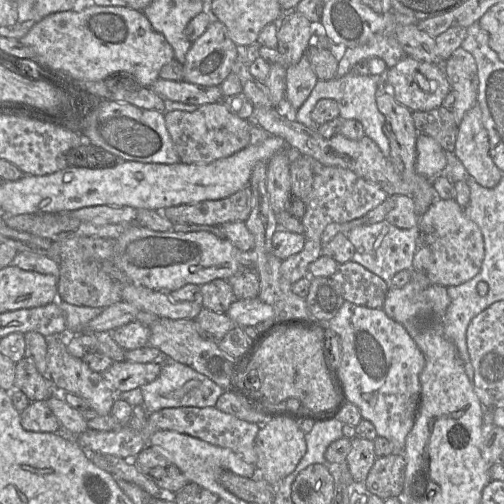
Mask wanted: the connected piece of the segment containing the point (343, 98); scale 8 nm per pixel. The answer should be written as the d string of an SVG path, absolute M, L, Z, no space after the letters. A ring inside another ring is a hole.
M349 72L343 77L334 77L331 80L318 80L303 105L292 112L293 119L307 127L315 127L311 117L315 104L323 98L334 99L339 107L339 117L343 120L355 119L360 121L365 135L371 138L379 146L382 153L389 158L390 143L383 131L385 118L378 110L376 103L376 94L380 88L380 80L382 79L377 79L373 75L359 75L354 72Z

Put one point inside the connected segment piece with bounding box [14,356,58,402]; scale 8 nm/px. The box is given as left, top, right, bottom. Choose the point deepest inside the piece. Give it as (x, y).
(36, 386)

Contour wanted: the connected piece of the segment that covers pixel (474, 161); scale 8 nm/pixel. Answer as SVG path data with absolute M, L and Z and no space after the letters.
M478 104L467 111L460 121L453 152L478 184L493 188L499 183L503 173L489 154L488 133Z

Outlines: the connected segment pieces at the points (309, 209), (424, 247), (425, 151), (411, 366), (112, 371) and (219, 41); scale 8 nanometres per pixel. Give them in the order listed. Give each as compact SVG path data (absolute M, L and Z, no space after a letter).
M325 165L318 168L313 177L310 194L302 199L306 206L306 212L301 218L304 226L305 244L299 253L282 260L280 265L282 276L291 284L305 276L309 276L309 265L322 255L321 237L325 227L332 222L343 224L360 218L388 197L388 194L379 186L347 168Z
M437 198L420 217L417 227L419 237L412 270L423 272L432 284L445 287L460 285L480 272L485 255L483 235L456 199Z
M418 134L416 151L415 170L419 175L433 179L445 172L446 151L435 139L425 134Z
M344 301L337 314L329 322L322 323L321 325L324 326L325 332L328 337L327 339L328 354L331 359L332 365L335 369L337 381L342 388L346 401L357 406L357 408L360 411L361 417L364 420L368 420L374 425L378 436L386 438L393 444L394 446L393 454L403 454L406 437L414 425L420 402L420 394L421 394L420 374L425 366L425 358L423 353L418 348L418 346L411 338L411 336L408 334L406 329L400 323L391 319L382 308L371 309L353 304L349 301Z
M114 362L101 375L114 392L124 392L151 383L158 378L162 365L157 362Z
M212 19L205 32L192 43L183 64L183 81L201 86L220 86L232 71L234 62L241 57L242 49L229 37L223 23Z

